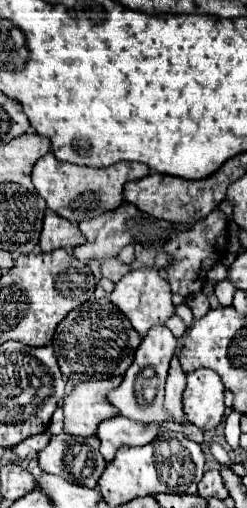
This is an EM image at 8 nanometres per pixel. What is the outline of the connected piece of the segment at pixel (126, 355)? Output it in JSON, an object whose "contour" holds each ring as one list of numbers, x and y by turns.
{"contour":[[82,304,80,308,68,312,68,316,58,324,52,338,52,348,56,352,62,374,78,384,124,374,134,360,134,352,140,346,140,340,142,338,132,328,130,320,120,312,120,308,98,308,92,304]]}

